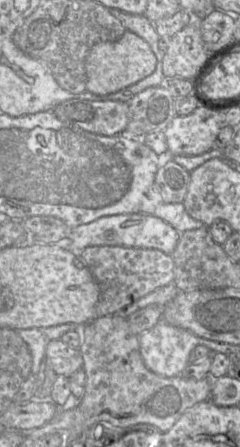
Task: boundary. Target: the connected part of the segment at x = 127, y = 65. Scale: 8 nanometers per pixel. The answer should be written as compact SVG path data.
M126 30L120 39L100 42L91 48L85 62L87 91L98 95L117 92L151 75L156 65L157 59L149 43Z

